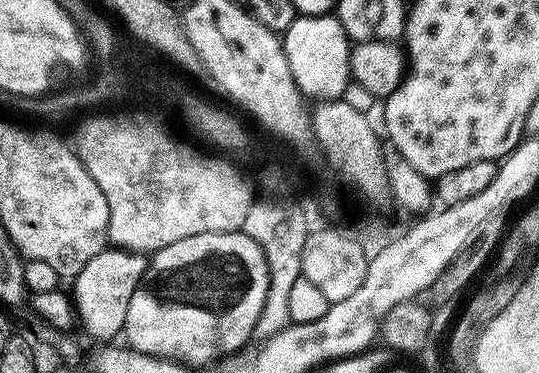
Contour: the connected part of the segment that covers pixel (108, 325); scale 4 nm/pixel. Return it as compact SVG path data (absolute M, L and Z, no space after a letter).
M107 248L101 250L73 279L72 298L76 305L76 314L80 324L94 338L106 342L123 333L126 328L128 306L132 296L142 285L142 279L146 276L148 258L145 253L126 250L123 248Z

